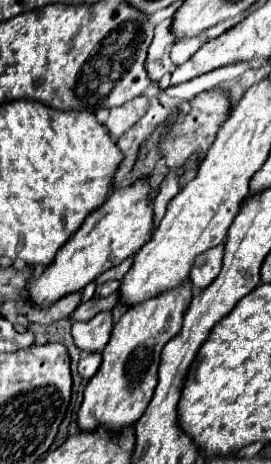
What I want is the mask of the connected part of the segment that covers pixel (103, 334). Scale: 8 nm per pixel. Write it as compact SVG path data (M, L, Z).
M102 311L90 321L72 323L72 337L80 351L86 353L102 353L112 333L112 313Z

